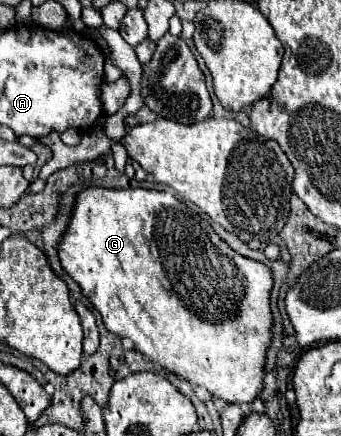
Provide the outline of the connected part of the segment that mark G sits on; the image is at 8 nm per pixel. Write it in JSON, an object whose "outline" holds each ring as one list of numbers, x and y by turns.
{"outline":[[87,186,75,196,75,206,67,224,67,230,61,236,59,242,59,260,63,270,81,286,83,296,93,304,95,310,99,310,107,330,121,338,131,338,135,344,135,350,149,356,153,364,161,366,165,372,171,372,191,384,199,384,207,388,213,396,223,398,225,402,233,404,249,404,255,396,261,392,263,376,265,376,265,350,271,342,271,308,269,308,269,292,273,286,271,270,255,260,249,260,241,254,237,254,233,248,229,248,211,228,209,220,195,214,187,204,177,200,171,192,159,192,159,190,147,190,147,188,99,188,99,186]]}

